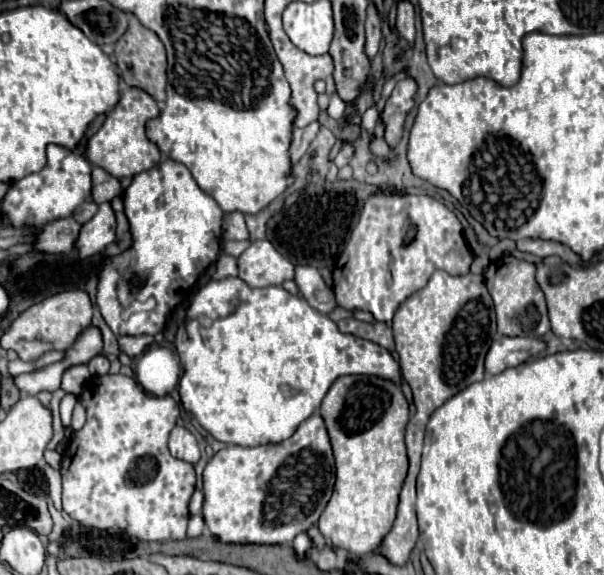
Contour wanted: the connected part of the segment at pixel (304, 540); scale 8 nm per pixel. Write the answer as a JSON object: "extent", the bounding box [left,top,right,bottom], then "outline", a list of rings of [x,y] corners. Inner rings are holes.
{"extent":[292,533,312,559],"outline":[[[300,533],[300,535],[294,537],[292,547],[294,547],[294,551],[296,551],[296,557],[298,557],[298,559],[304,559],[304,557],[308,557],[308,553],[310,553],[310,549],[312,549],[312,537],[310,537],[308,533]]]}

